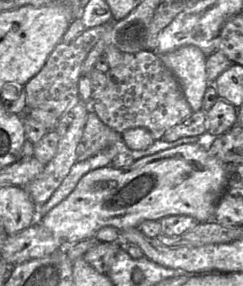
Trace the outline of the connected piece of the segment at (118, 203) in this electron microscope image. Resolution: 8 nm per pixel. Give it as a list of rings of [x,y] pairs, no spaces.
[[[198,143],[183,144],[157,152],[135,161],[128,168],[106,166],[85,174],[75,189],[41,217],[39,222],[48,229],[64,246],[93,238],[102,227],[112,226],[123,231],[138,227],[145,220],[159,221],[172,215],[187,215],[199,223],[213,222],[215,209],[227,185],[226,165],[211,156]]]

